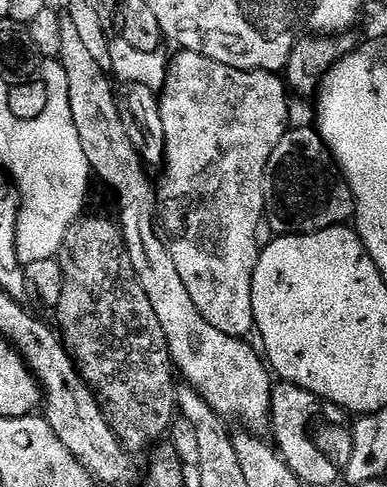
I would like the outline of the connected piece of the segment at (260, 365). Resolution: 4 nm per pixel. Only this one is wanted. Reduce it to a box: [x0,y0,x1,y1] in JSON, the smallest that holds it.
[60,21,272,433]

